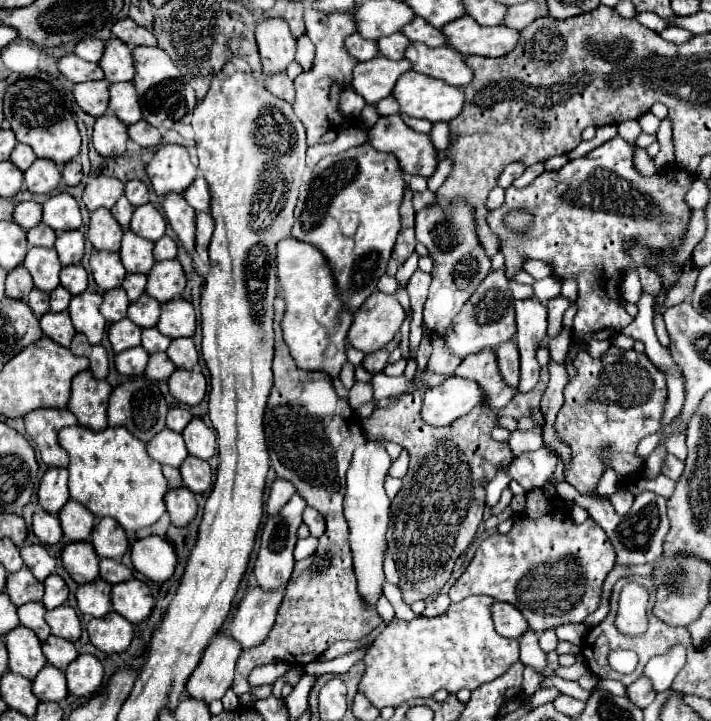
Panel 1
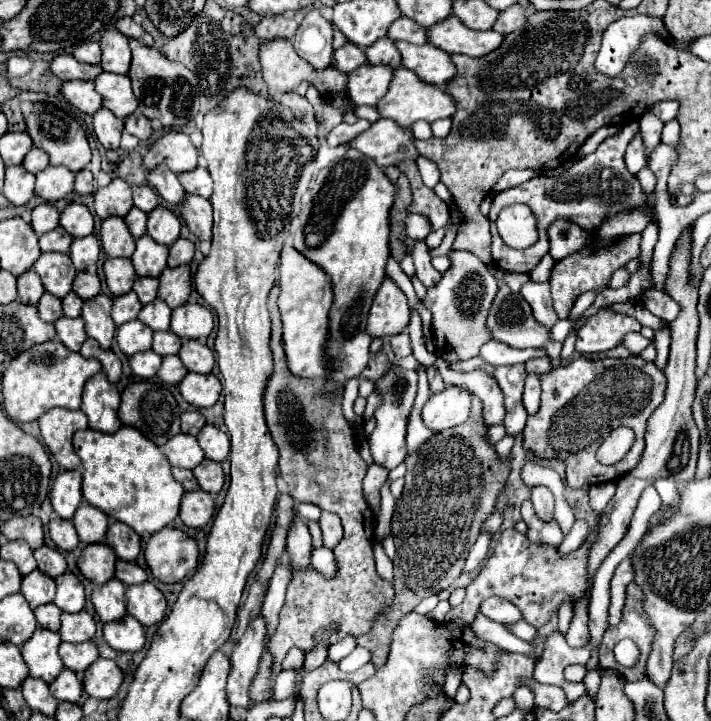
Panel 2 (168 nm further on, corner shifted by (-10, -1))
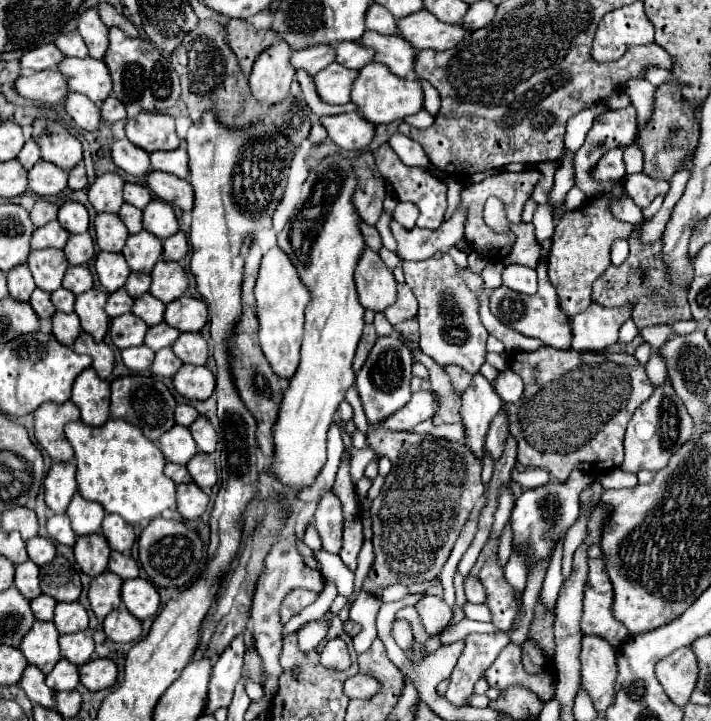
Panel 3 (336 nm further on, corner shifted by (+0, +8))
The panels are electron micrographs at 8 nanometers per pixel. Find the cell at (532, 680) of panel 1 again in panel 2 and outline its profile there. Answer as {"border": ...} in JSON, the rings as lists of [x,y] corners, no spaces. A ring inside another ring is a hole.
{"border":[[[480,612],[476,614],[476,618],[474,618],[474,622],[472,622],[470,626],[472,626],[472,630],[476,632],[476,636],[482,638],[482,640],[490,640],[490,642],[498,644],[498,646],[504,648],[504,650],[518,652],[518,654],[526,654],[526,656],[532,656],[534,660],[538,660],[536,654],[534,654],[534,646],[532,646],[532,644],[520,640],[520,638],[514,636],[510,630],[506,630],[502,624],[496,624],[496,622],[488,620],[488,618],[482,616]]]}

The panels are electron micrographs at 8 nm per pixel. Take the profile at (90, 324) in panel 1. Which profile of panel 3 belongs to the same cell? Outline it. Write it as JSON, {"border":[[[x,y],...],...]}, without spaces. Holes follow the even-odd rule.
{"border":[[[90,289],[76,297],[76,313],[80,317],[82,329],[98,341],[104,339],[108,331],[108,323],[110,323],[110,317],[104,311],[106,299],[108,295],[100,289]]]}

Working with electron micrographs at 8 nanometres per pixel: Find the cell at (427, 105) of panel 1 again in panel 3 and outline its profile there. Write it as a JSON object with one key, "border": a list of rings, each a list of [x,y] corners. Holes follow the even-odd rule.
{"border":[[[368,63],[366,67],[362,67],[352,83],[350,93],[350,101],[358,107],[358,113],[374,125],[392,123],[418,113],[422,109],[422,99],[422,87],[416,83],[414,77],[398,77],[380,63]]]}

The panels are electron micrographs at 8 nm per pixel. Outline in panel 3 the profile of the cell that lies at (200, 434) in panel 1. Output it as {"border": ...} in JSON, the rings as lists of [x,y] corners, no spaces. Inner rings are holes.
{"border":[[[198,417],[190,425],[190,431],[192,431],[192,437],[194,437],[200,451],[212,453],[216,449],[216,431],[214,431],[212,423],[206,417]]]}

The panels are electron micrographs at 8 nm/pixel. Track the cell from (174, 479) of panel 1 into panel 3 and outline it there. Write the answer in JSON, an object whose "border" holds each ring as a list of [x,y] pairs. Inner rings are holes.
{"border":[[[166,463],[166,469],[164,469],[166,477],[170,477],[174,483],[190,483],[192,477],[190,473],[186,471],[184,465],[176,465],[176,463]]]}

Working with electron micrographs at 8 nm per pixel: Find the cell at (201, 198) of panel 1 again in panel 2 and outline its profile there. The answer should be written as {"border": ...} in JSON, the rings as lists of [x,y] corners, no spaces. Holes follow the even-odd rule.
{"border":[[[200,164],[192,172],[180,174],[178,178],[180,178],[180,184],[184,186],[184,190],[188,194],[196,194],[196,196],[202,196],[202,198],[212,196],[212,178],[210,178],[210,172],[204,164]]]}

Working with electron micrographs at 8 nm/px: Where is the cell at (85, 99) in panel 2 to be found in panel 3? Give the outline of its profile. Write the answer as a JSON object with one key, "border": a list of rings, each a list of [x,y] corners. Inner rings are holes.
{"border":[[[50,69],[20,75],[14,81],[14,89],[24,99],[32,99],[38,103],[62,103],[70,91],[66,77]]]}

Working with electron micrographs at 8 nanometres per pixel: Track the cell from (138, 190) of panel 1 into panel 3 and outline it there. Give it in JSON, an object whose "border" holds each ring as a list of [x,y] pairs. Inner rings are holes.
{"border":[[[126,183],[124,185],[124,199],[126,203],[138,207],[138,209],[144,209],[150,201],[152,201],[152,195],[148,191],[148,187],[144,185],[138,185],[138,183]]]}

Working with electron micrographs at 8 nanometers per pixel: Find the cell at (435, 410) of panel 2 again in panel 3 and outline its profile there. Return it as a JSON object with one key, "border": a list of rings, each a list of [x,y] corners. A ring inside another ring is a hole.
{"border":[[[418,391],[412,393],[410,403],[406,403],[406,407],[402,407],[402,411],[396,411],[394,415],[390,415],[390,419],[382,421],[384,429],[390,431],[412,431],[414,425],[432,419],[438,411],[438,399],[434,391]]]}

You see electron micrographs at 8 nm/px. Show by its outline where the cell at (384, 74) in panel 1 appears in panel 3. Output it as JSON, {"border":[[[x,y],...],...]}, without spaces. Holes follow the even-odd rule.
{"border":[[[330,63],[328,67],[324,67],[324,71],[320,71],[312,77],[318,97],[330,105],[348,103],[350,85],[352,85],[356,73],[358,71],[350,71],[346,67],[340,67],[338,63]]]}

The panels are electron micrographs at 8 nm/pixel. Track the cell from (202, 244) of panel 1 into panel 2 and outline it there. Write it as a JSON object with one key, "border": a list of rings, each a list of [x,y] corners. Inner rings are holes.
{"border":[[[190,196],[182,204],[182,218],[186,220],[186,226],[190,232],[200,238],[210,242],[212,240],[212,204],[206,198],[200,196]]]}

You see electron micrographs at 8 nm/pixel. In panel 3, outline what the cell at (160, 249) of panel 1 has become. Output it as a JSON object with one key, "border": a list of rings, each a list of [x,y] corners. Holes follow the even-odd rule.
{"border":[[[178,231],[176,235],[168,237],[164,241],[164,259],[166,261],[180,261],[184,259],[188,253],[188,241],[186,241],[186,235],[182,231]]]}

